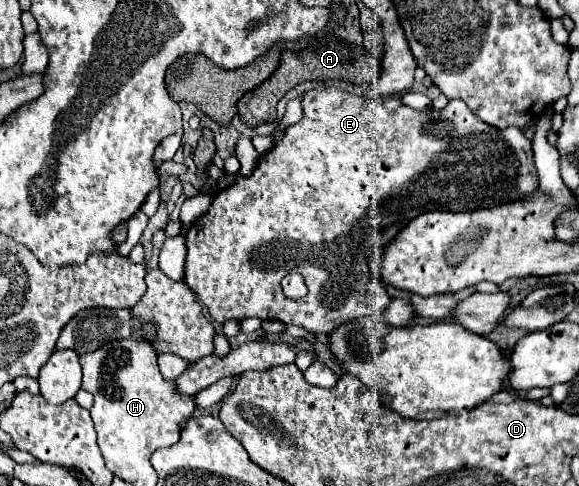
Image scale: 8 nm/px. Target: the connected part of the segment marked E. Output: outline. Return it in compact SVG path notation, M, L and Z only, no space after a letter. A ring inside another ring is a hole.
M317 88L303 94L303 118L289 126L285 132L285 138L275 144L267 154L261 156L257 168L251 172L251 176L237 180L227 190L221 190L215 194L211 208L205 216L201 216L195 224L191 224L187 232L187 264L185 264L185 282L191 286L191 290L197 294L197 298L207 306L209 314L217 322L225 322L227 318L233 318L241 322L243 318L255 316L261 320L279 320L285 324L303 326L311 334L331 334L341 324L365 318L365 316L379 316L391 302L385 284L377 274L373 274L371 262L373 256L379 256L389 242L419 214L423 212L475 212L485 208L495 208L501 204L521 202L535 194L539 188L539 178L533 162L533 150L531 140L527 140L521 132L521 128L507 128L499 130L493 126L487 126L483 120L475 118L475 114L467 108L465 102L451 100L443 110L413 110L409 106L401 106L395 112L389 112L383 108L381 102L375 102L371 98L361 98L355 94L341 92L337 88ZM289 272L299 272L305 278L305 284L309 288L307 296L301 300L289 300L281 292L281 280Z

